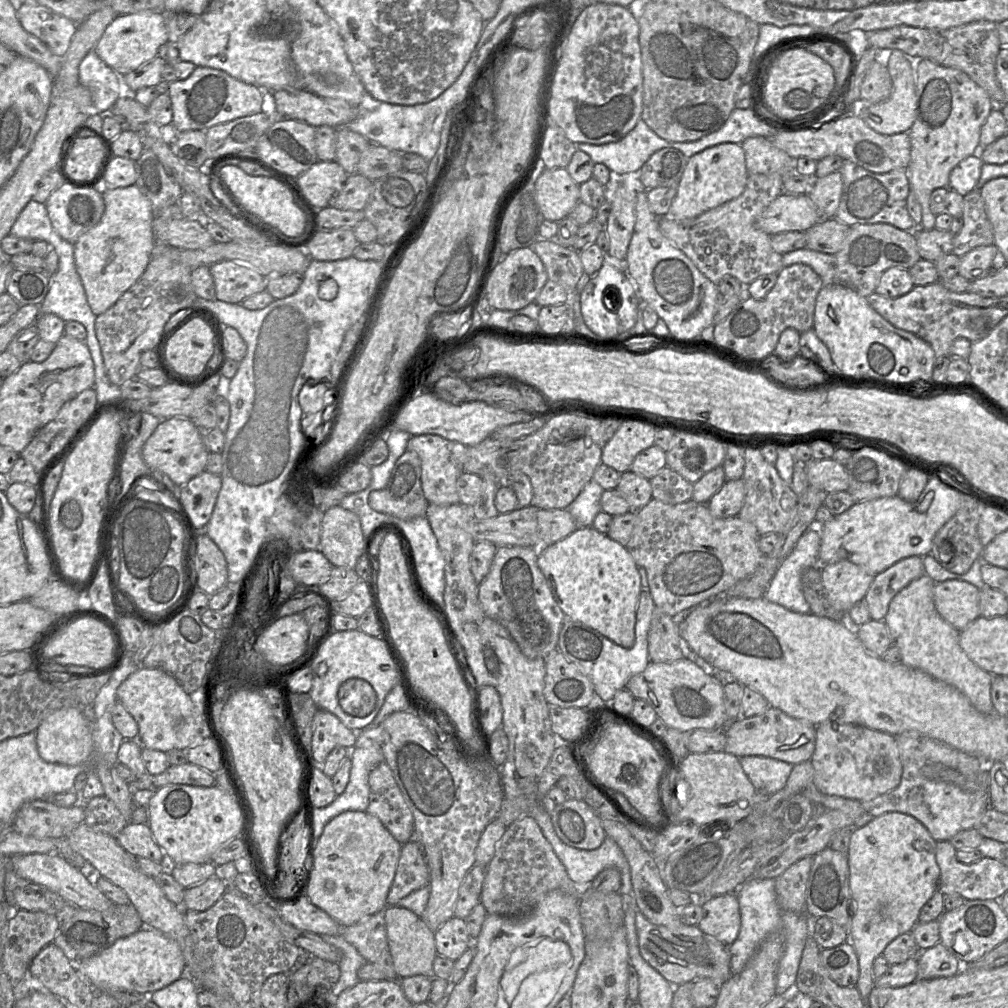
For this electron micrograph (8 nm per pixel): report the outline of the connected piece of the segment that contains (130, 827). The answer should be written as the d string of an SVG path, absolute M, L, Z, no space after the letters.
M129 822L117 835L117 842L131 855L143 857L154 862L165 864L163 872L171 874L171 867L176 866L155 841L147 823Z

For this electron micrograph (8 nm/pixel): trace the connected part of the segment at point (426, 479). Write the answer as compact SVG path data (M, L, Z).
M434 434L414 435L408 441L407 450L415 451L421 459L421 484L429 504L453 505L460 503L457 480L463 474L468 447Z

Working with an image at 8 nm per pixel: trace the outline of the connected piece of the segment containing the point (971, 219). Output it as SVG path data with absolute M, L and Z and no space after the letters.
M980 190L963 197L962 217L963 226L954 236L952 253L961 257L977 247L994 244L993 227Z

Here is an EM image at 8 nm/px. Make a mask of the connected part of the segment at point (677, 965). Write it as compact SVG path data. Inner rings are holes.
M640 911L636 913L635 926L641 956L673 986L703 978L721 986L732 976L729 946L706 935L697 926L686 925L681 920L668 926L654 925Z

